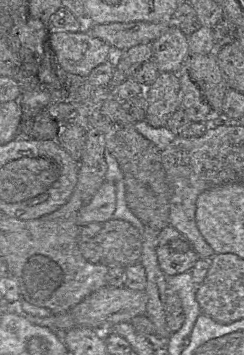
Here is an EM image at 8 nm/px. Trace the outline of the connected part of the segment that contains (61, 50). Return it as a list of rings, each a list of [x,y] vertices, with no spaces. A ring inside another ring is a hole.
[[[54,30],[51,44],[56,56],[55,66],[81,77],[87,77],[95,67],[115,56],[109,44],[86,30]]]

